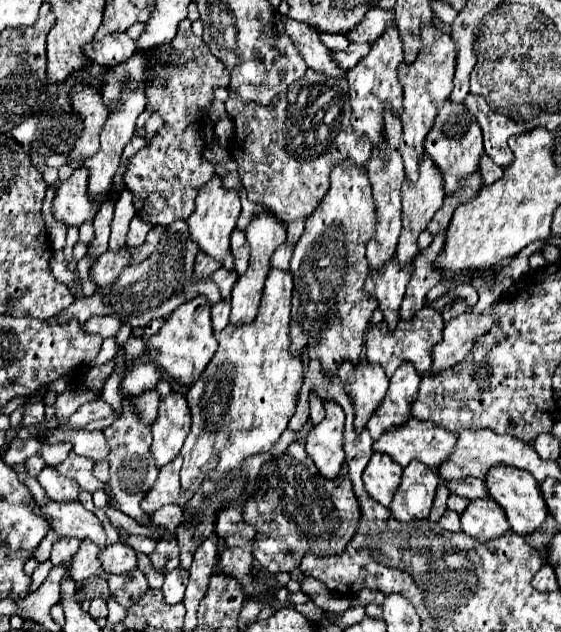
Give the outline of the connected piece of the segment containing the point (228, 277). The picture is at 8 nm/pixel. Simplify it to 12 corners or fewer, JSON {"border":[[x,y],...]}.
{"border":[[218,269],[212,279],[220,287],[222,297],[230,299],[238,281],[236,271]]}

